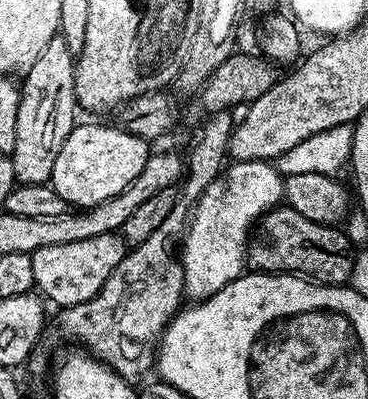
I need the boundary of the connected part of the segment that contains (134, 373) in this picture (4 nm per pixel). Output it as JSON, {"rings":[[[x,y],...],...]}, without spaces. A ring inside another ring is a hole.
{"rings":[[[227,110],[212,112],[205,117],[207,120],[202,124],[202,133],[190,148],[188,173],[178,192],[176,206],[172,206],[172,214],[164,218],[164,223],[149,238],[144,238],[144,242],[133,245],[127,251],[120,266],[108,274],[108,282],[104,282],[93,298],[57,313],[59,338],[71,340],[74,343],[71,345],[107,364],[121,380],[138,382],[141,376],[152,372],[162,331],[183,307],[186,288],[180,245],[190,227],[190,217],[198,200],[206,187],[224,171],[222,159],[227,159],[230,149],[230,135],[236,123],[234,115],[233,111]]]}

